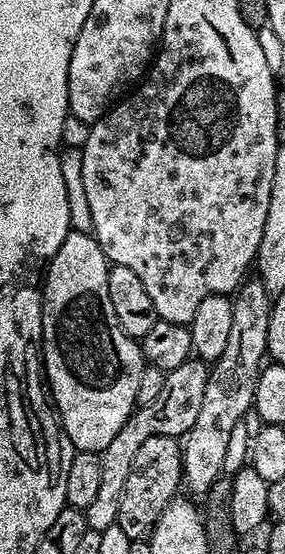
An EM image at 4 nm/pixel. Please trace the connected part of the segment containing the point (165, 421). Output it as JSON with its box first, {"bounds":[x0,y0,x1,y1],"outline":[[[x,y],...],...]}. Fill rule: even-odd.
{"bounds":[85,357,209,533],"outline":[[[198,357],[186,359],[177,369],[166,372],[161,393],[157,394],[152,403],[140,406],[121,425],[117,437],[109,441],[109,445],[101,453],[101,486],[93,505],[85,508],[87,526],[92,532],[98,533],[109,529],[119,518],[121,493],[125,493],[125,481],[129,478],[129,469],[133,469],[133,457],[137,457],[137,449],[149,441],[149,437],[158,435],[186,436],[189,429],[197,421],[197,413],[201,413],[201,401],[205,398],[205,385],[209,367]]]}

